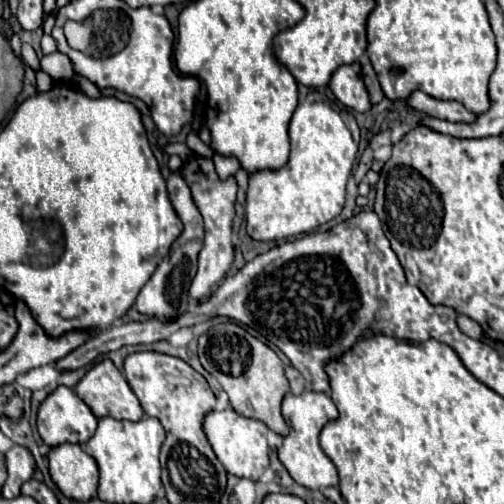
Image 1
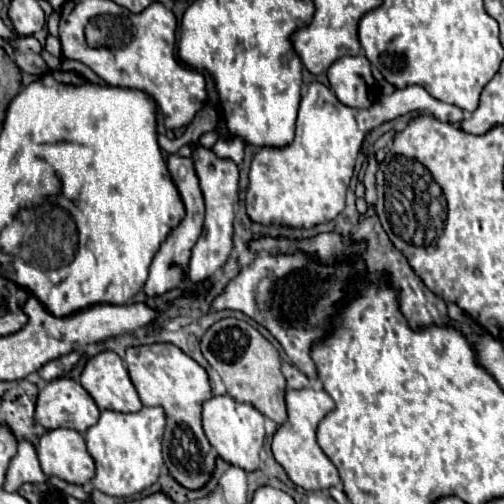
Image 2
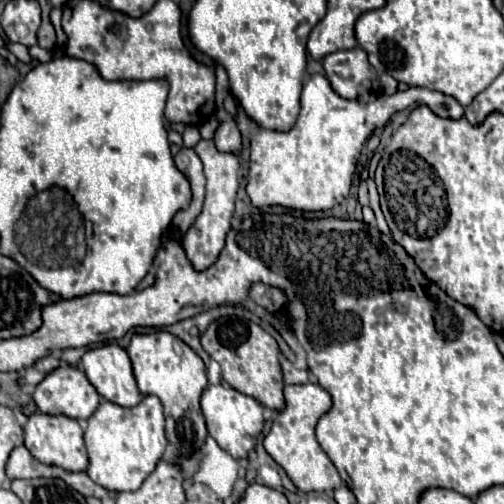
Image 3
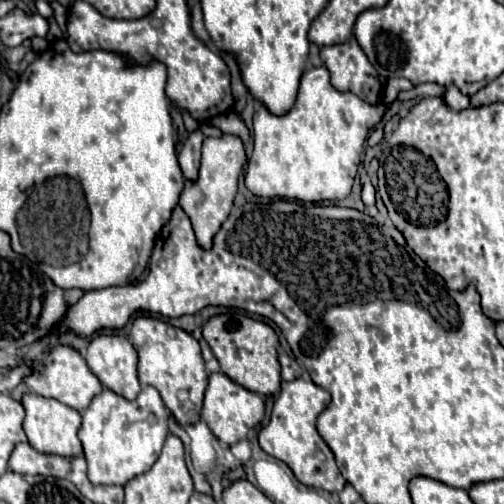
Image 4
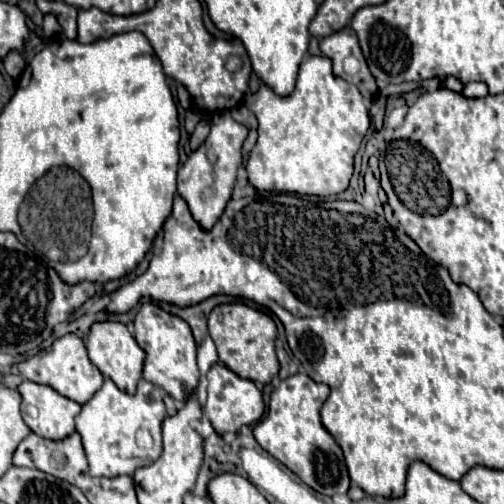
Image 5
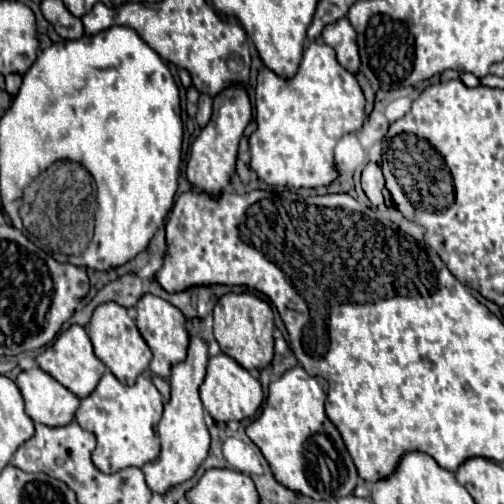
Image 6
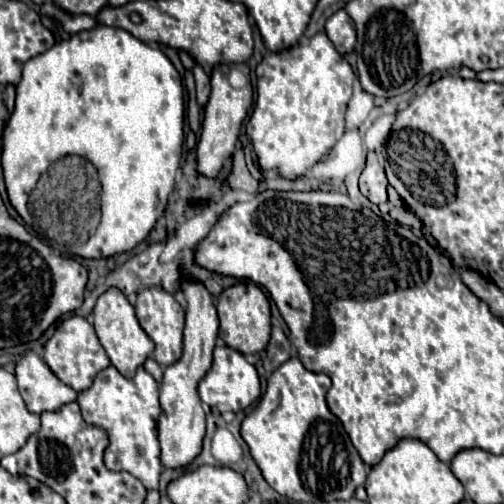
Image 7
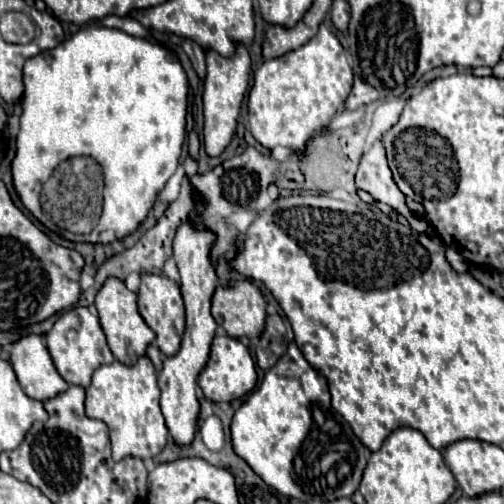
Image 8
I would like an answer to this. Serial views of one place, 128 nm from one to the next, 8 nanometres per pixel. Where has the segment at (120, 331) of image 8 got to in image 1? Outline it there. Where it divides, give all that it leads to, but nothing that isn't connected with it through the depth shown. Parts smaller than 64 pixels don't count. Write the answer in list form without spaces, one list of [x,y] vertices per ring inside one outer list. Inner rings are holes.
[[[104,358],[102,362],[94,364],[86,376],[76,384],[76,394],[90,406],[90,410],[102,418],[102,416],[112,416],[118,420],[140,420],[144,416],[144,410],[136,398],[136,394],[132,392],[132,388],[128,386],[124,374],[114,366],[114,362],[110,358]]]

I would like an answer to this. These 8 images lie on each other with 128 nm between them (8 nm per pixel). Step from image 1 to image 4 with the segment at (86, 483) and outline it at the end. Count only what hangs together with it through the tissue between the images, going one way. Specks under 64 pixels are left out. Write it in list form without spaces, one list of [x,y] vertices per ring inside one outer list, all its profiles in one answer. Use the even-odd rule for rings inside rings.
[[[26,392],[22,396],[22,404],[26,408],[26,418],[24,418],[24,432],[28,436],[28,442],[48,454],[60,454],[60,456],[80,456],[82,454],[82,444],[78,440],[78,428],[80,428],[80,412],[54,400],[46,398],[34,392]]]

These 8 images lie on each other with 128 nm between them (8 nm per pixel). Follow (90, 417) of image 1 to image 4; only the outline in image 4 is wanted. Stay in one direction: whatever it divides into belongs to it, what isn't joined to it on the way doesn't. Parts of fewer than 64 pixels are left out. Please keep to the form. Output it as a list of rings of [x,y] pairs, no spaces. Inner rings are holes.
[[[58,346],[54,348],[48,358],[44,362],[38,364],[38,368],[34,372],[30,372],[28,376],[24,376],[24,382],[28,386],[30,392],[36,392],[40,396],[48,396],[48,398],[56,398],[66,406],[72,406],[76,410],[84,410],[90,400],[100,394],[102,384],[100,380],[94,376],[94,372],[88,368],[86,360],[82,358],[82,354],[78,350],[74,350],[72,346]]]

